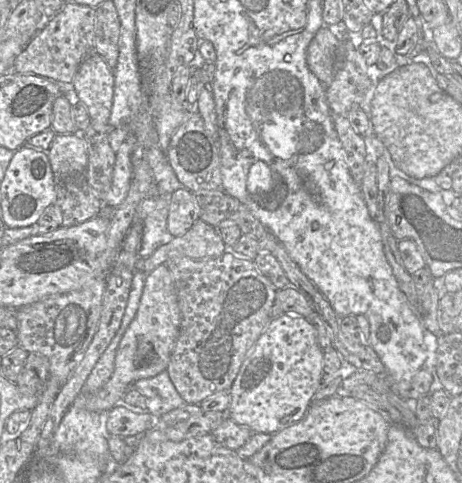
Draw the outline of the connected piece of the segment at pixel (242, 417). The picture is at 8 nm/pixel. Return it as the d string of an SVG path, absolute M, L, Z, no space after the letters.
M285 313L271 319L230 388L227 415L252 433L271 435L302 420L322 383L323 351L309 319Z

